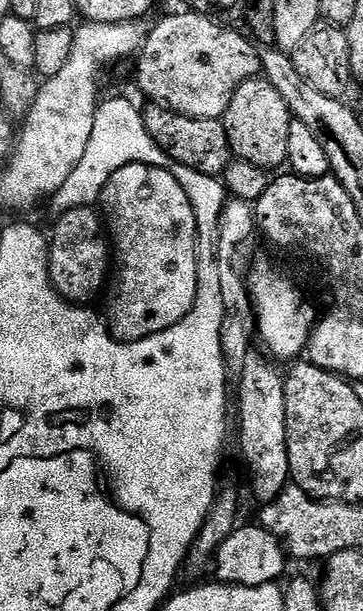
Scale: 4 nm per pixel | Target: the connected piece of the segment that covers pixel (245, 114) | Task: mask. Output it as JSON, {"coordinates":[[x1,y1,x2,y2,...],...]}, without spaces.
{"coordinates":[[266,78,247,79,230,97,230,105,224,110,223,125,229,149,241,163,249,167,261,167,272,173,283,168,288,161,286,144,290,142,290,125,293,115,281,94]]}

